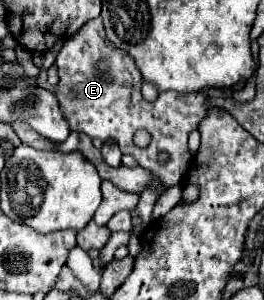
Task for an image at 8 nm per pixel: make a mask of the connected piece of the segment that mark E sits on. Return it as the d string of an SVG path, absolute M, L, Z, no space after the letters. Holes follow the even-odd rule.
M101 18L89 20L69 42L63 42L55 64L59 68L57 98L71 130L103 142L115 140L123 154L131 154L145 170L161 178L165 190L181 182L191 162L187 136L207 114L205 94L165 92L155 102L145 102L141 96L141 72L133 66L133 58L129 58L125 50L113 46L113 42L105 38ZM137 130L147 130L151 134L147 148L137 148L133 144ZM163 152L169 156L167 162L159 162L159 154Z

